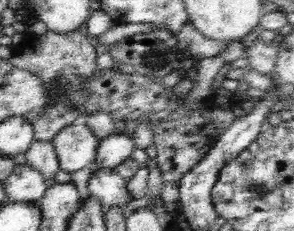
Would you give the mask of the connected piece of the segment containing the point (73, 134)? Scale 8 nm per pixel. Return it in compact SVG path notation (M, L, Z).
M85 120L65 126L53 140L60 168L70 174L92 164L99 145L99 139Z

